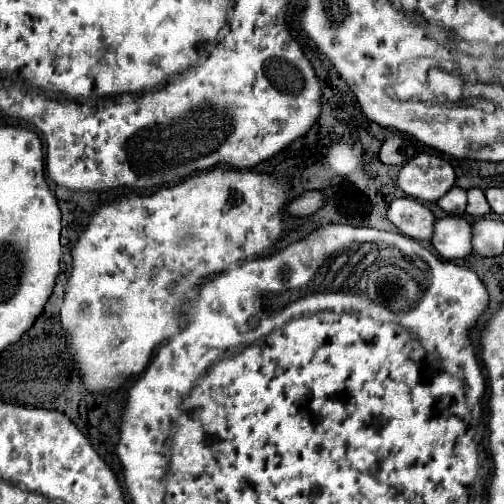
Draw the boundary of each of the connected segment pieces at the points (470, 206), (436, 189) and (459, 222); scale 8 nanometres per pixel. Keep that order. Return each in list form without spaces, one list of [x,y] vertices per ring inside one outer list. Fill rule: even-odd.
[[[471,188],[467,190],[467,196],[469,196],[469,202],[467,202],[467,214],[471,216],[485,216],[491,212],[487,200],[485,200],[485,194],[483,190],[479,188]]]
[[[419,154],[401,168],[397,184],[415,200],[437,202],[455,186],[455,172],[453,166],[443,158]]]
[[[445,216],[435,222],[435,234],[431,240],[437,254],[445,260],[465,258],[473,252],[473,228],[461,216]]]

